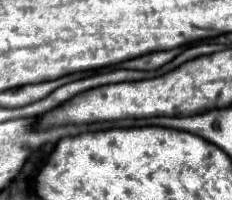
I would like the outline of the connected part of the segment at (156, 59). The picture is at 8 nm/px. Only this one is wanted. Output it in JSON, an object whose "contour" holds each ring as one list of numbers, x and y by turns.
{"contour":[[166,50,166,52,144,54,140,58,124,62,124,68,130,68,130,70,158,70,160,66,164,66,166,62,170,62,176,54,180,54,180,50,170,50,170,52]]}

